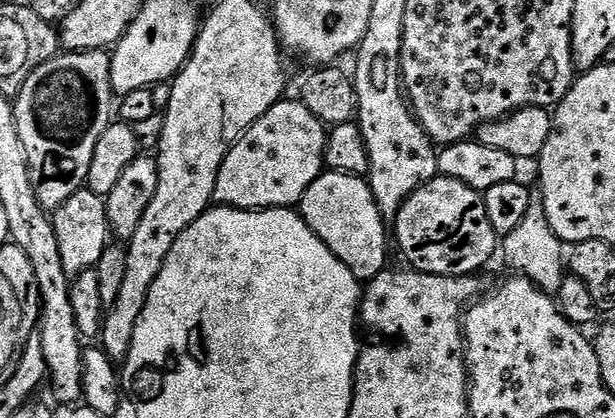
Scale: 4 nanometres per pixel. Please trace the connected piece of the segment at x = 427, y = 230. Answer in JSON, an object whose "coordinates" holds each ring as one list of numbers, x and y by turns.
{"coordinates":[[436,177,414,191,393,221,393,239,399,242,400,253,414,270,430,275,474,275,482,272,482,267,497,255,497,236,493,225,489,225,482,194,456,179]]}

